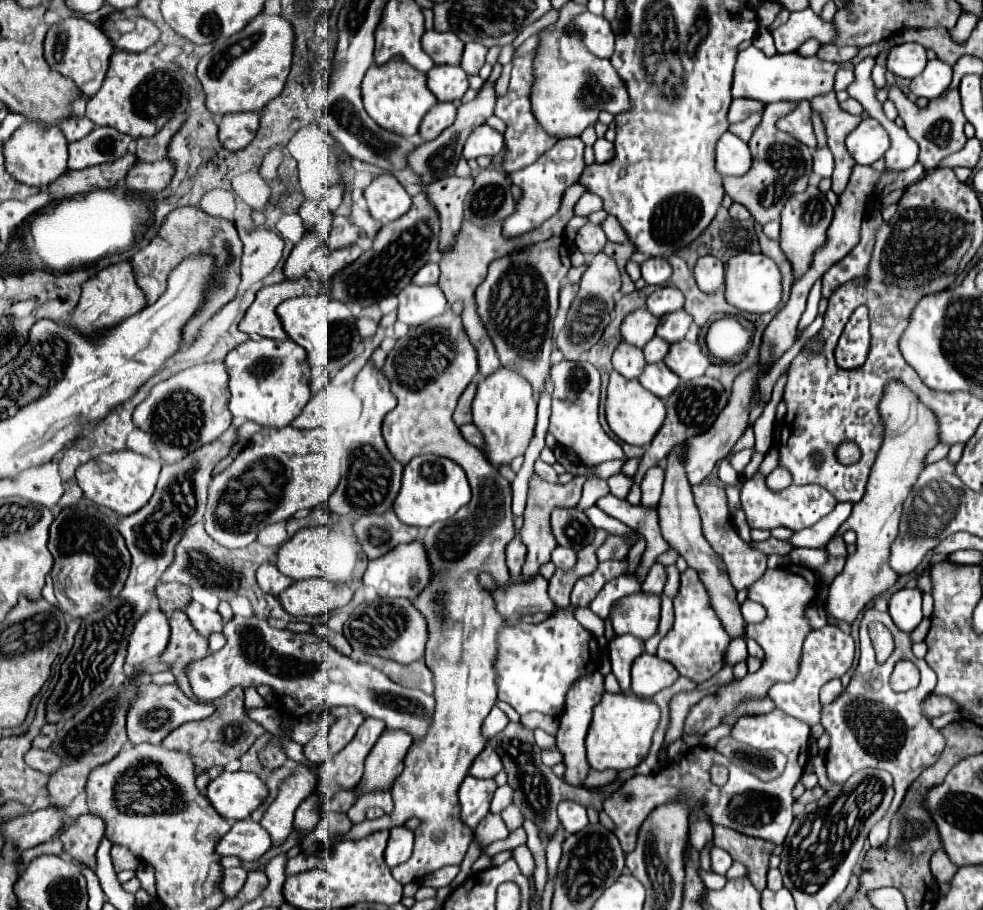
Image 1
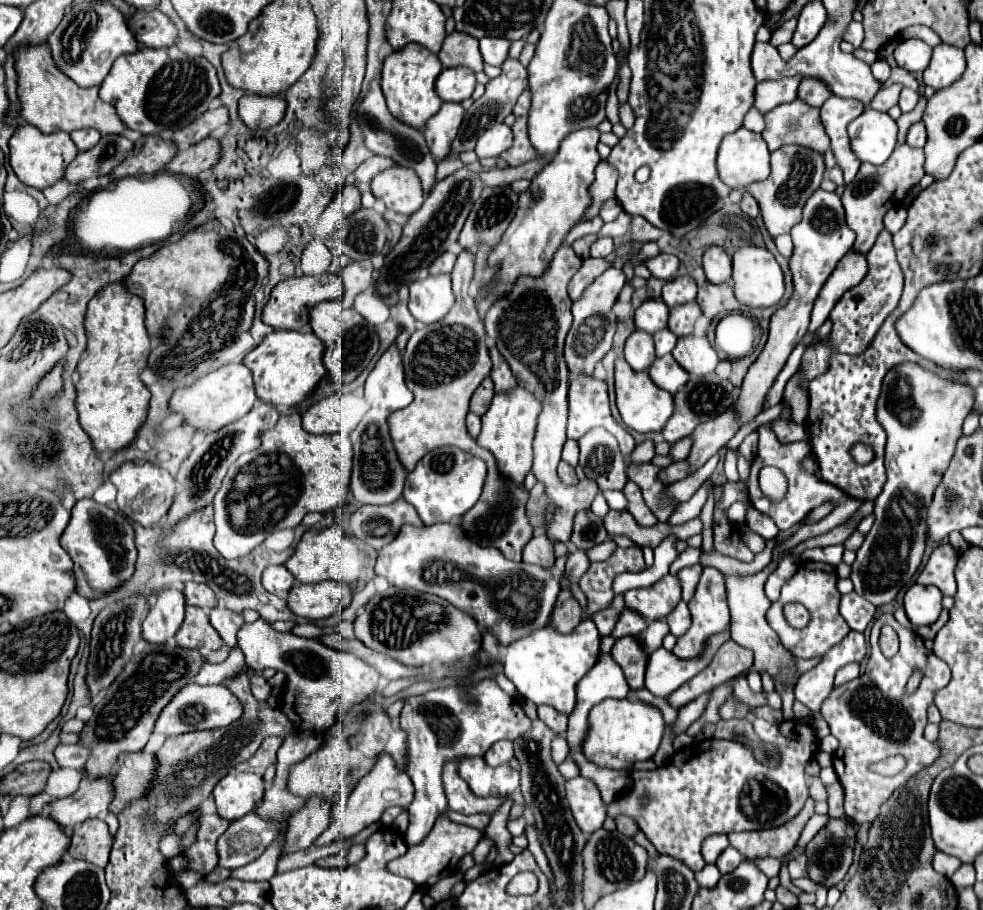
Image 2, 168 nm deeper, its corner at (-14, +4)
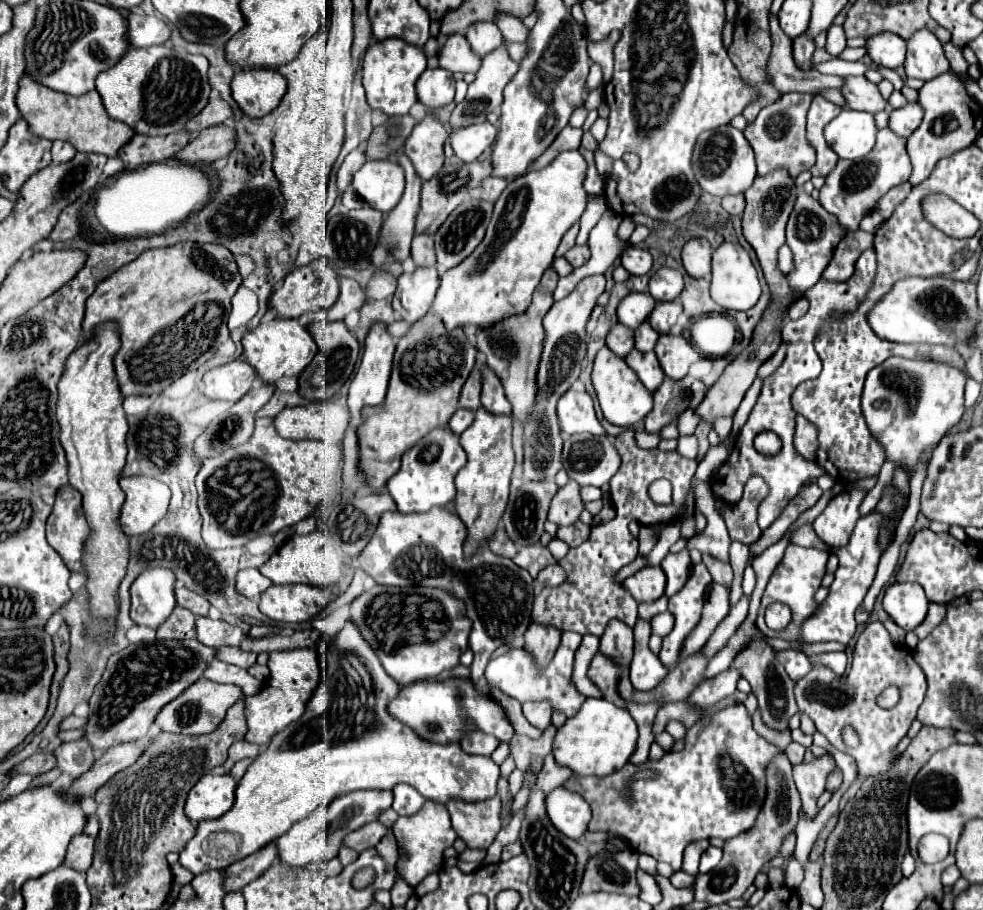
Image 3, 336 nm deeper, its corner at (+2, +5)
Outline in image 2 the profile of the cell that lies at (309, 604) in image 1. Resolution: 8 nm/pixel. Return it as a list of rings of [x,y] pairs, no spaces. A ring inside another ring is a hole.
[[[322,581],[316,585],[294,585],[288,593],[288,607],[294,615],[306,619],[330,617],[352,601],[352,591],[340,581]]]

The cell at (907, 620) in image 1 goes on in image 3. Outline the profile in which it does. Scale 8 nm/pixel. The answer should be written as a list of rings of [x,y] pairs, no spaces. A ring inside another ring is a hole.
[[[894,582],[886,588],[884,610],[904,630],[914,630],[926,616],[928,598],[920,584]]]

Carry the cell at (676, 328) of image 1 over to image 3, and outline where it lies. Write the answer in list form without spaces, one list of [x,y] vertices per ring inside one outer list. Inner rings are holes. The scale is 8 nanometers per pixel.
[[[674,300],[674,302],[658,302],[656,308],[652,310],[652,314],[648,316],[648,322],[658,334],[668,334],[670,328],[676,324],[676,318],[680,314],[682,314],[682,306],[680,306],[678,300]]]

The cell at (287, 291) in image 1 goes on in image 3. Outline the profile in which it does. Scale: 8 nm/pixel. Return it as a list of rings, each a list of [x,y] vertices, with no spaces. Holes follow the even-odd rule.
[[[320,258],[320,260],[312,260],[308,266],[302,266],[296,272],[290,272],[284,278],[282,286],[270,294],[268,308],[274,310],[280,320],[302,318],[304,314],[316,312],[320,308],[330,308],[332,302],[336,302],[336,294],[338,294],[338,274],[328,264],[328,258]]]

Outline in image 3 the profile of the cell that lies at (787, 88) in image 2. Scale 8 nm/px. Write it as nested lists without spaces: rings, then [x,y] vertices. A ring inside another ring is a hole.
[[[770,16],[770,32],[772,32],[772,54],[766,64],[766,78],[768,82],[780,92],[810,92],[820,88],[840,88],[840,76],[814,76],[814,72],[804,74],[796,68],[792,58],[792,40],[780,30],[778,20]]]

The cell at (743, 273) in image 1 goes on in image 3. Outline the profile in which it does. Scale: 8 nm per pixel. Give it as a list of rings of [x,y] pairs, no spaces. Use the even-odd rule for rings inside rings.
[[[724,242],[714,250],[714,254],[712,254],[712,286],[710,286],[710,294],[712,294],[714,302],[720,304],[726,310],[750,310],[758,302],[758,298],[762,294],[758,272],[754,268],[748,252],[740,244]]]

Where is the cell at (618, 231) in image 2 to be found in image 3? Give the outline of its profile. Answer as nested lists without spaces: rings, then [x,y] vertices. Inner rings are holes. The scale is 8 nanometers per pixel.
[[[590,198],[590,202],[588,202],[588,206],[586,206],[586,210],[580,218],[580,232],[578,232],[576,244],[586,244],[588,242],[588,234],[596,226],[596,222],[604,214],[604,210],[608,210],[606,198]]]

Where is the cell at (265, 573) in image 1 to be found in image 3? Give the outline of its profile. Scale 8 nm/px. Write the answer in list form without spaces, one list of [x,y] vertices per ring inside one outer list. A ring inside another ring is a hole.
[[[258,568],[240,570],[240,574],[236,578],[236,590],[240,594],[244,594],[246,598],[252,598],[252,600],[258,600],[260,594],[264,590],[268,590],[270,586],[272,586],[272,580],[266,578]]]

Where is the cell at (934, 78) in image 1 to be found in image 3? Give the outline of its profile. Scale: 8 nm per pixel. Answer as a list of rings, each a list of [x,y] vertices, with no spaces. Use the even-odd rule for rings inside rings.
[[[918,30],[908,40],[908,54],[904,68],[908,78],[918,78],[926,82],[936,78],[938,74],[948,72],[950,64],[944,56],[940,40],[928,30]]]

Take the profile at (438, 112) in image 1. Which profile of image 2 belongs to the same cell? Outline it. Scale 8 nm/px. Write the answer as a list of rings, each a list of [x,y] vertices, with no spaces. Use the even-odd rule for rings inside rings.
[[[442,103],[440,111],[432,115],[432,119],[428,119],[424,127],[424,139],[436,161],[442,161],[450,155],[452,139],[458,133],[462,117],[464,109],[460,103]]]

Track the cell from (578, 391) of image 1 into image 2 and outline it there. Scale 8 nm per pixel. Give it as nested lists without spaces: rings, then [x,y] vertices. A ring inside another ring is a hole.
[[[576,377],[570,381],[570,391],[568,391],[568,437],[578,441],[584,433],[588,433],[592,427],[604,427],[608,429],[620,443],[620,451],[624,455],[630,455],[636,447],[632,435],[614,421],[610,415],[610,405],[608,405],[608,389],[604,381],[598,381],[594,377]]]

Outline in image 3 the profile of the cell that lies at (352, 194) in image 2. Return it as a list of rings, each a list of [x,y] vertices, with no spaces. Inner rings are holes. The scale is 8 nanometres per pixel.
[[[354,150],[346,156],[346,160],[342,162],[338,176],[336,176],[336,188],[338,188],[338,196],[342,196],[346,192],[346,188],[352,182],[352,176],[360,170],[360,166],[366,162],[366,156],[362,150]]]

